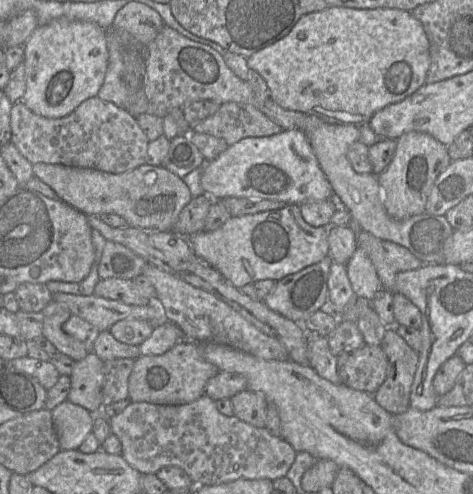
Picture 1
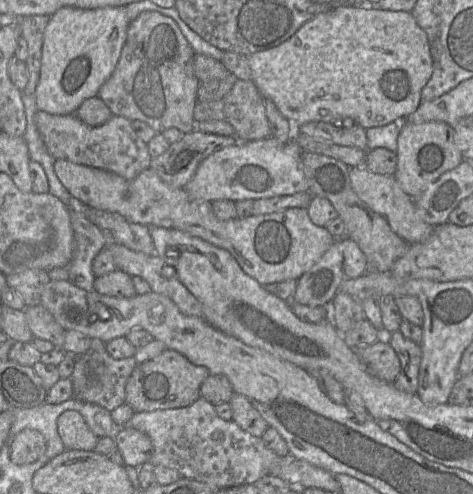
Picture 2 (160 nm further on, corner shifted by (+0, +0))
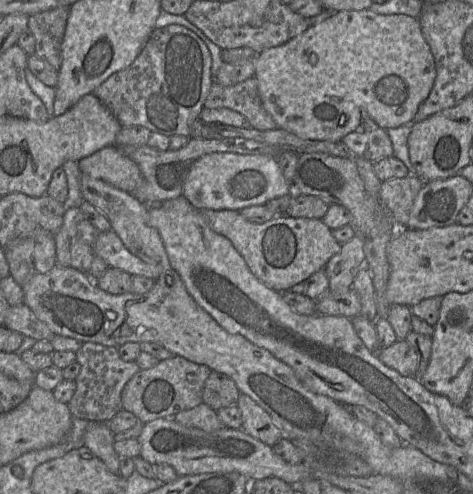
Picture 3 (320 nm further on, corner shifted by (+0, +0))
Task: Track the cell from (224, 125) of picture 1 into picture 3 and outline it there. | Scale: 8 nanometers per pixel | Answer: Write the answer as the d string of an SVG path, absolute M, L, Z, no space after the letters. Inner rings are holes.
M254 77L230 86L223 86L213 81L204 108L234 110L247 119L251 128L260 131L277 128L275 121L262 105Z

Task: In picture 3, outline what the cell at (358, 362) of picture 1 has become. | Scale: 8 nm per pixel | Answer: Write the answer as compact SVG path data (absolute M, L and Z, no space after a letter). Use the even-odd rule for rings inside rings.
M405 339L397 340L391 346L380 349L376 355L386 366L402 376L417 376L418 356Z

